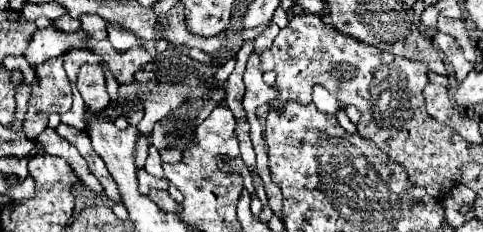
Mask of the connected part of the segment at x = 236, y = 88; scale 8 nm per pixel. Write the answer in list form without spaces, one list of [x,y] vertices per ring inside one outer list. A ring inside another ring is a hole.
[[[250,42],[242,44],[242,54],[238,56],[236,62],[236,70],[228,76],[226,82],[222,82],[220,86],[224,88],[224,98],[226,98],[226,106],[234,112],[234,117],[237,124],[245,122],[246,113],[242,107],[242,94],[244,94],[244,82],[242,82],[242,74],[246,68],[246,60],[250,56],[250,52],[254,50],[254,46]]]

